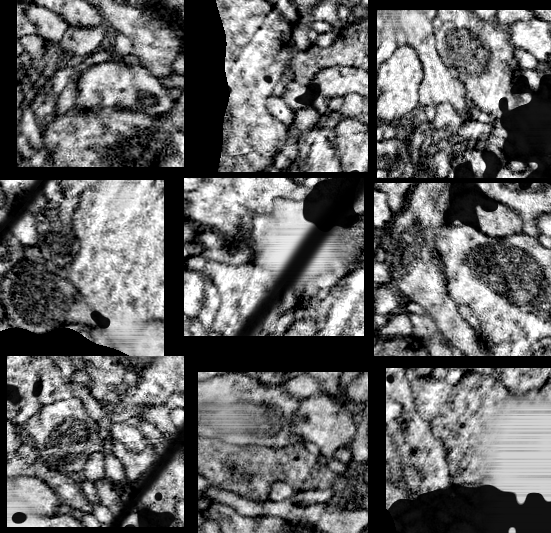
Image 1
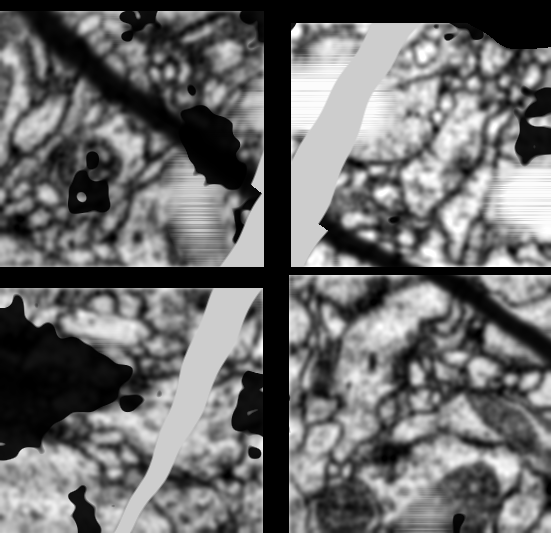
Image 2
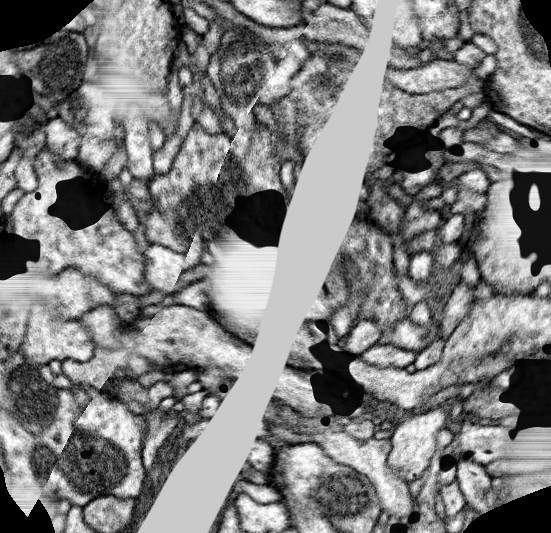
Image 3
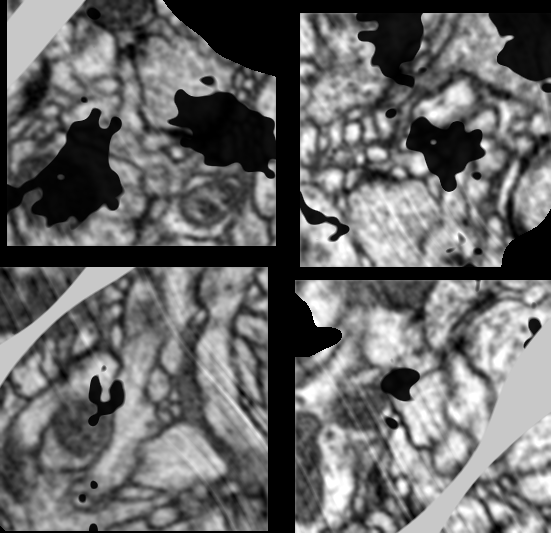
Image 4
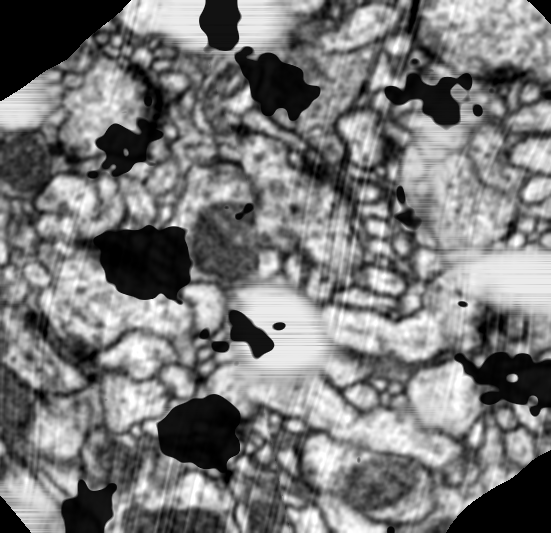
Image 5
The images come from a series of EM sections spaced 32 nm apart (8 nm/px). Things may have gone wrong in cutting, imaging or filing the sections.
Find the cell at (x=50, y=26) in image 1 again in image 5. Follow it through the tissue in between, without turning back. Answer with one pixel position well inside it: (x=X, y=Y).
(x=389, y=283)

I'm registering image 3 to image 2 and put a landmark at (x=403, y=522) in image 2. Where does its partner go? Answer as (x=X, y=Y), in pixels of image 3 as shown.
(x=51, y=455)

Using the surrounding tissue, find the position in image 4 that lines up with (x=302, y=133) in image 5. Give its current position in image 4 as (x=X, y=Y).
(x=451, y=43)

